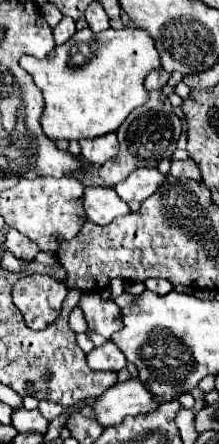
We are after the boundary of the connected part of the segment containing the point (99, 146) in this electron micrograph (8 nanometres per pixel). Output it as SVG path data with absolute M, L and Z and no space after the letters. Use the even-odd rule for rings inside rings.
M110 132L110 134L98 136L98 138L80 140L80 146L82 146L82 156L84 156L88 162L104 164L108 158L116 156L118 138L116 138L114 132Z

